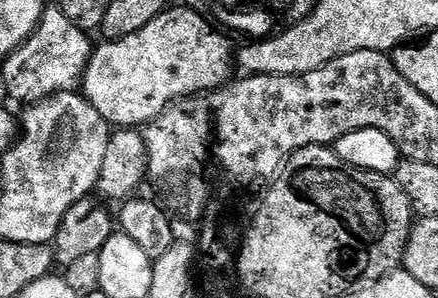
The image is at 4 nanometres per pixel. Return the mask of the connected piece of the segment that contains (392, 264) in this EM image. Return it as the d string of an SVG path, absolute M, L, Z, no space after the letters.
M335 157L333 162L338 166L342 166L342 171L345 171L347 176L353 179L355 183L362 185L367 191L371 192L380 209L382 233L370 245L367 251L361 251L358 254L357 265L361 265L361 269L357 267L355 273L366 282L376 281L389 273L394 273L395 270L402 266L404 253L408 247L409 235L412 233L412 227L415 222L414 203L405 194L401 183L397 182L392 174L367 172L364 168L353 167L351 163L346 163L340 157Z

